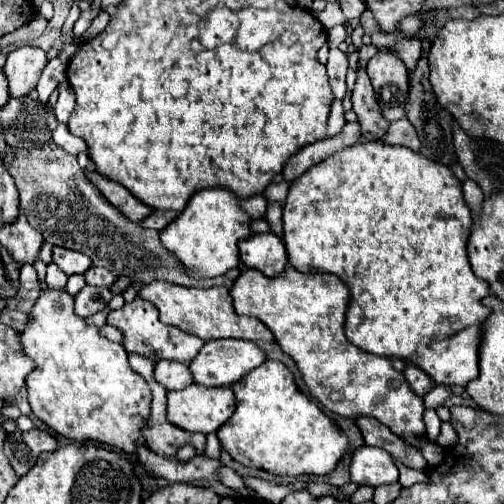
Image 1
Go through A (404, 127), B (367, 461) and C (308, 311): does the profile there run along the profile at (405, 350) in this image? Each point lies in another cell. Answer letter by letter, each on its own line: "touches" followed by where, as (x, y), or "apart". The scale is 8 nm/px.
A: touches (400, 145)
B: apart
C: touches (346, 309)

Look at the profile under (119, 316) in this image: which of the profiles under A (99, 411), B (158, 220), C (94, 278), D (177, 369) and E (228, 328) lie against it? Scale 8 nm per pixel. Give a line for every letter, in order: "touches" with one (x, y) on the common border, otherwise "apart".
A: touches (124, 349)
B: apart
C: apart
D: touches (173, 360)
E: touches (169, 324)

